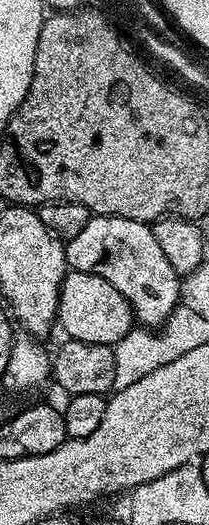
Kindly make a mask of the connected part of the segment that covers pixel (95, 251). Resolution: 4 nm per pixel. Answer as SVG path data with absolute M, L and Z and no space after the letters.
M96 215L77 237L66 240L67 266L81 273L105 277L113 289L118 289L131 302L135 318L144 328L155 329L162 325L170 313L180 306L181 276L169 265L165 249L157 245L154 230L146 223L125 217Z

